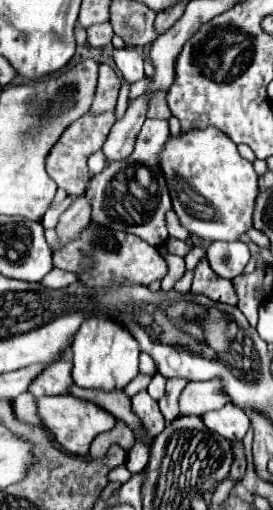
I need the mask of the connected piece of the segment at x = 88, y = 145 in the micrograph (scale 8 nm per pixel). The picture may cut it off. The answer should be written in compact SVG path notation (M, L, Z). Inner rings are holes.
M86 113L82 115L78 121L74 121L64 133L62 137L58 139L58 143L50 149L48 157L46 157L46 171L48 175L56 181L56 185L60 189L64 189L70 197L80 197L84 195L86 191L86 185L88 185L88 179L90 179L90 173L88 173L88 157L96 151L102 149L110 129L114 125L114 113L104 113L104 115L92 115L92 113Z

